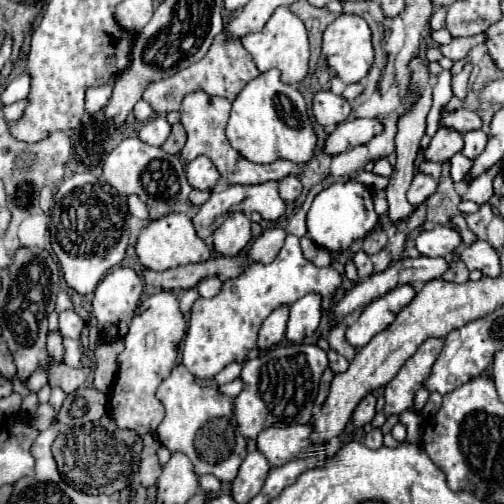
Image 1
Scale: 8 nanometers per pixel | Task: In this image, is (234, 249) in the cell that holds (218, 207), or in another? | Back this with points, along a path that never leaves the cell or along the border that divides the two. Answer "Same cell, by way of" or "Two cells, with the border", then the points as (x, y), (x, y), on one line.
Two cells, with the border (211, 239), (212, 233), (225, 221), (225, 216), (229, 212), (242, 211), (249, 215)

